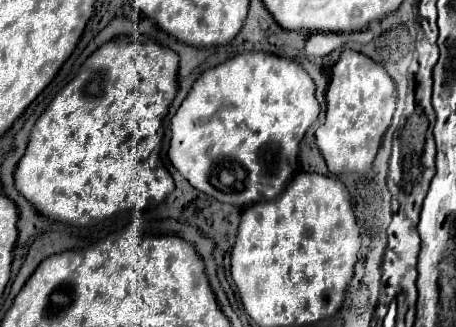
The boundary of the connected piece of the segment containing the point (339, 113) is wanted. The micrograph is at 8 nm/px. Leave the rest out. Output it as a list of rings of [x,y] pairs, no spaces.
[[[345,49],[341,53],[339,61],[335,63],[335,67],[331,69],[331,83],[329,83],[329,89],[327,89],[327,117],[325,117],[325,123],[315,133],[317,145],[319,145],[319,149],[321,149],[321,153],[327,161],[327,167],[333,175],[367,173],[371,169],[373,159],[379,151],[381,139],[383,139],[387,127],[391,125],[395,105],[397,105],[395,83],[387,75],[387,71],[381,65],[377,65],[373,59],[369,59],[367,55]]]

